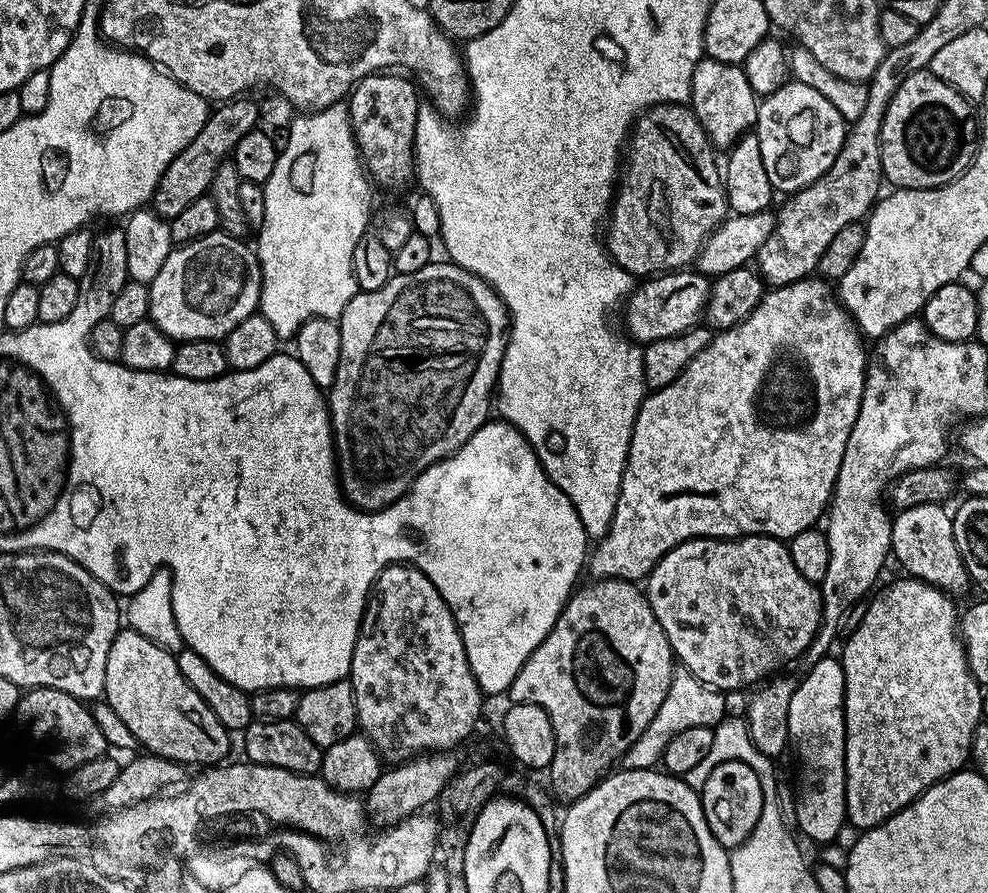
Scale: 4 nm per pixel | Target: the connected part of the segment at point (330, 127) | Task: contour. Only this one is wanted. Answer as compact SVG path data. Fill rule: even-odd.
M343 103L332 104L329 108L308 110L297 116L300 117L293 124L287 125L290 143L286 150L278 153L274 174L268 179L266 218L258 229L262 270L258 312L270 322L270 326L274 326L274 334L281 341L291 341L310 318L321 316L336 320L346 310L358 291L352 268L352 246L370 228L370 180L360 159L360 149L356 147L347 107Z

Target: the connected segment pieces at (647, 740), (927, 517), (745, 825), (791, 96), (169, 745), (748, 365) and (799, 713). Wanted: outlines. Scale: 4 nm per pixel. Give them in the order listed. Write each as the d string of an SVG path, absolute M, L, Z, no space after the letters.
M683 670L673 671L670 690L666 690L666 698L662 698L662 706L658 706L658 714L646 730L642 730L642 738L630 746L630 750L623 758L622 764L625 769L651 768L655 769L661 763L667 744L676 734L694 726L713 727L725 719L725 697L715 688L709 688L694 674Z
M939 504L914 506L895 513L892 521L891 555L905 568L914 580L933 584L949 594L964 592L970 585L970 577L958 554L958 542L954 542L954 526L947 507Z
M721 759L712 768L712 773L704 780L704 788L699 789L700 801L706 814L706 822L718 838L718 842L726 849L737 848L754 830L758 818L762 814L764 795L758 782L758 774L750 770L741 760Z
M785 82L778 90L774 90L759 101L754 133L758 138L762 163L773 189L777 193L791 194L810 186L815 180L822 178L826 170L830 170L846 139L846 121L842 114L838 114L838 110L834 110L834 106L830 106L830 102L826 102L826 98L822 98L822 94L818 94L818 90L813 90L811 86L805 84Z
M132 628L121 630L110 646L103 699L126 722L137 745L153 756L185 766L216 766L229 759L228 751L232 748L229 729L222 726L198 690L186 682L179 659Z
M805 278L805 279L803 279L803 280L795 280L795 281L794 281L794 282L793 282L793 283L792 283L792 284L781 284L781 285L779 285L779 286L776 286L776 287L773 287L773 288L772 288L772 289L771 289L771 290L768 290L768 291L765 291L765 293L764 293L764 297L763 297L763 298L762 298L762 299L760 299L760 301L759 301L759 302L758 302L758 306L757 306L757 307L756 307L756 309L755 309L755 310L753 310L753 312L752 312L752 313L751 313L751 314L749 314L749 316L748 316L748 317L746 317L746 319L744 319L744 321L742 321L742 323L741 323L741 324L735 324L735 325L734 325L734 327L733 327L733 328L728 328L728 329L726 329L726 330L725 330L725 331L724 331L724 332L716 332L716 333L715 333L715 335L713 335L713 338L712 338L712 341L711 341L711 342L709 342L709 343L708 343L708 345L707 345L707 346L706 346L706 350L702 350L702 351L701 351L701 352L699 352L699 354L697 354L697 355L696 355L696 356L695 356L695 358L694 358L694 359L692 359L692 360L691 360L691 362L689 362L689 364L688 364L688 365L687 365L687 366L686 366L686 367L684 367L684 369L683 369L683 370L682 370L682 374L678 374L678 378L674 378L674 382L670 382L670 386L666 386L666 387L665 387L665 388L658 388L658 389L655 389L655 390L652 390L652 391L649 391L649 392L648 392L648 393L647 393L647 395L645 395L645 397L644 397L644 401L643 401L643 402L641 402L641 404L640 404L640 409L639 409L639 410L638 410L638 414L637 414L637 415L636 415L636 421L635 421L635 422L634 422L634 426L633 426L633 427L632 427L632 437L631 437L631 438L630 438L630 450L629 450L629 451L628 451L628 461L627 461L627 462L626 462L626 470L625 470L625 471L624 471L624 473L623 473L623 474L622 474L622 486L621 486L621 487L620 487L620 493L619 493L619 494L618 494L618 506L617 506L617 507L616 507L616 509L615 509L615 510L614 510L614 518L613 518L613 519L612 519L612 525L611 525L611 526L609 526L609 527L608 527L608 533L607 533L607 534L606 534L606 535L605 535L605 536L603 536L603 538L602 538L602 539L601 539L601 540L600 540L600 541L599 541L599 543L597 543L597 544L600 544L600 545L598 545L598 546L597 546L597 548L596 548L596 545L595 545L595 547L593 547L593 548L592 548L592 549L591 549L591 552L590 552L590 559L589 559L589 560L588 560L588 561L587 561L587 564L586 564L586 568L587 568L587 571L589 571L589 570L590 570L590 571L592 571L592 572L593 572L593 573L592 573L592 574L591 574L591 575L592 575L592 576L593 576L593 577L596 577L596 578L615 578L615 579L618 579L618 580L631 580L631 581L633 581L633 582L640 582L640 581L643 581L643 580L644 580L644 579L645 579L645 578L646 578L646 577L647 577L647 576L648 576L648 575L650 575L650 573L651 573L651 572L652 572L652 567L654 567L654 566L655 566L655 564L656 564L656 563L657 563L657 562L658 562L658 561L660 561L660 560L661 560L661 559L662 559L662 558L663 558L663 556L664 556L664 555L665 555L665 554L667 554L667 553L668 553L668 552L669 552L669 551L670 551L670 550L674 550L674 546L678 546L678 545L679 545L679 544L681 544L681 543L682 543L682 542L686 542L686 541L687 541L687 540L703 540L703 539L705 539L705 538L711 538L711 539L713 539L713 540L734 540L734 539L736 539L736 537L738 537L738 536L773 536L773 538L775 538L775 539L776 539L776 540L782 540L782 541L785 541L785 542L787 542L787 541L790 541L790 540L793 540L793 539L794 539L794 538L795 538L795 536L797 536L797 535L798 535L798 534L802 534L802 530L806 530L806 529L807 529L807 528L810 528L810 527L813 527L813 525L815 525L815 524L816 524L816 523L817 523L817 521L816 521L816 519L818 519L818 518L819 518L819 516L820 516L820 519L821 519L821 517L823 517L823 516L824 516L824 515L825 515L825 512L826 512L826 509L827 509L827 508L828 508L828 507L829 507L829 504L830 504L830 501L831 501L831 499L832 499L832 489L833 489L833 488L835 488L835 486L836 486L836 479L837 479L837 478L838 478L838 470L839 470L839 469L840 469L840 467L841 467L841 466L842 466L842 454L846 454L846 442L847 442L847 441L848 441L848 439L849 439L849 438L850 438L850 430L851 430L851 429L852 429L852 427L853 427L853 426L854 426L854 422L855 422L855 421L856 421L856 419L857 419L857 418L858 418L858 410L859 410L859 409L860 409L860 399L861 399L861 398L862 398L862 394L863 394L863 393L864 393L864 378L865 378L865 375L866 375L866 348L865 348L865 352L864 352L864 344L863 344L863 342L864 342L864 343L865 343L865 341L864 341L864 340L863 340L863 339L862 339L862 336L861 336L861 333L860 333L860 332L859 332L859 331L857 331L857 329L856 329L856 328L855 328L855 327L854 327L854 325L853 325L853 323L852 323L852 321L851 321L851 319L850 319L850 317L849 317L849 315L848 315L848 313L847 313L847 312L845 312L845 311L844 311L844 309L843 309L843 307L842 307L842 305L841 305L841 303L840 303L840 301L839 301L839 299L837 299L837 297L836 297L836 296L835 296L835 295L834 295L834 292L833 292L833 289L832 289L832 292L831 292L831 290L830 290L830 289L828 289L828 288L831 288L831 287L830 287L830 284L829 284L829 281L827 281L827 280L825 280L825 279L823 279L823 278Z
M826 655L821 660L815 661L811 665L812 669L804 676L804 681L801 679L796 685L796 693L790 698L790 718L788 719L788 739L791 747L796 747L796 756L800 759L800 772L804 777L800 780L800 789L796 792L796 824L795 827L800 827L799 835L805 841L813 840L816 846L823 846L825 844L833 843L837 839L836 836L843 828L846 828L846 817L848 811L846 810L846 766L844 765L844 739L846 738L846 722L844 721L844 666L839 659L832 660L831 655Z

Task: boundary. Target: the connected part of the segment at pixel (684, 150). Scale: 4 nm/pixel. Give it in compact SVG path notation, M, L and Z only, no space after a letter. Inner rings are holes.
M656 104L647 112L636 117L632 125L630 139L626 144L626 159L622 164L622 175L618 180L618 187L614 193L610 215L606 221L606 251L615 260L619 268L624 268L633 278L651 278L666 272L684 270L688 264L697 259L700 249L704 247L704 241L708 239L715 228L729 215L728 200L725 196L725 181L722 179L722 172L716 165L717 149L712 140L706 134L706 130L698 122L698 118L692 113L691 107L683 104Z

